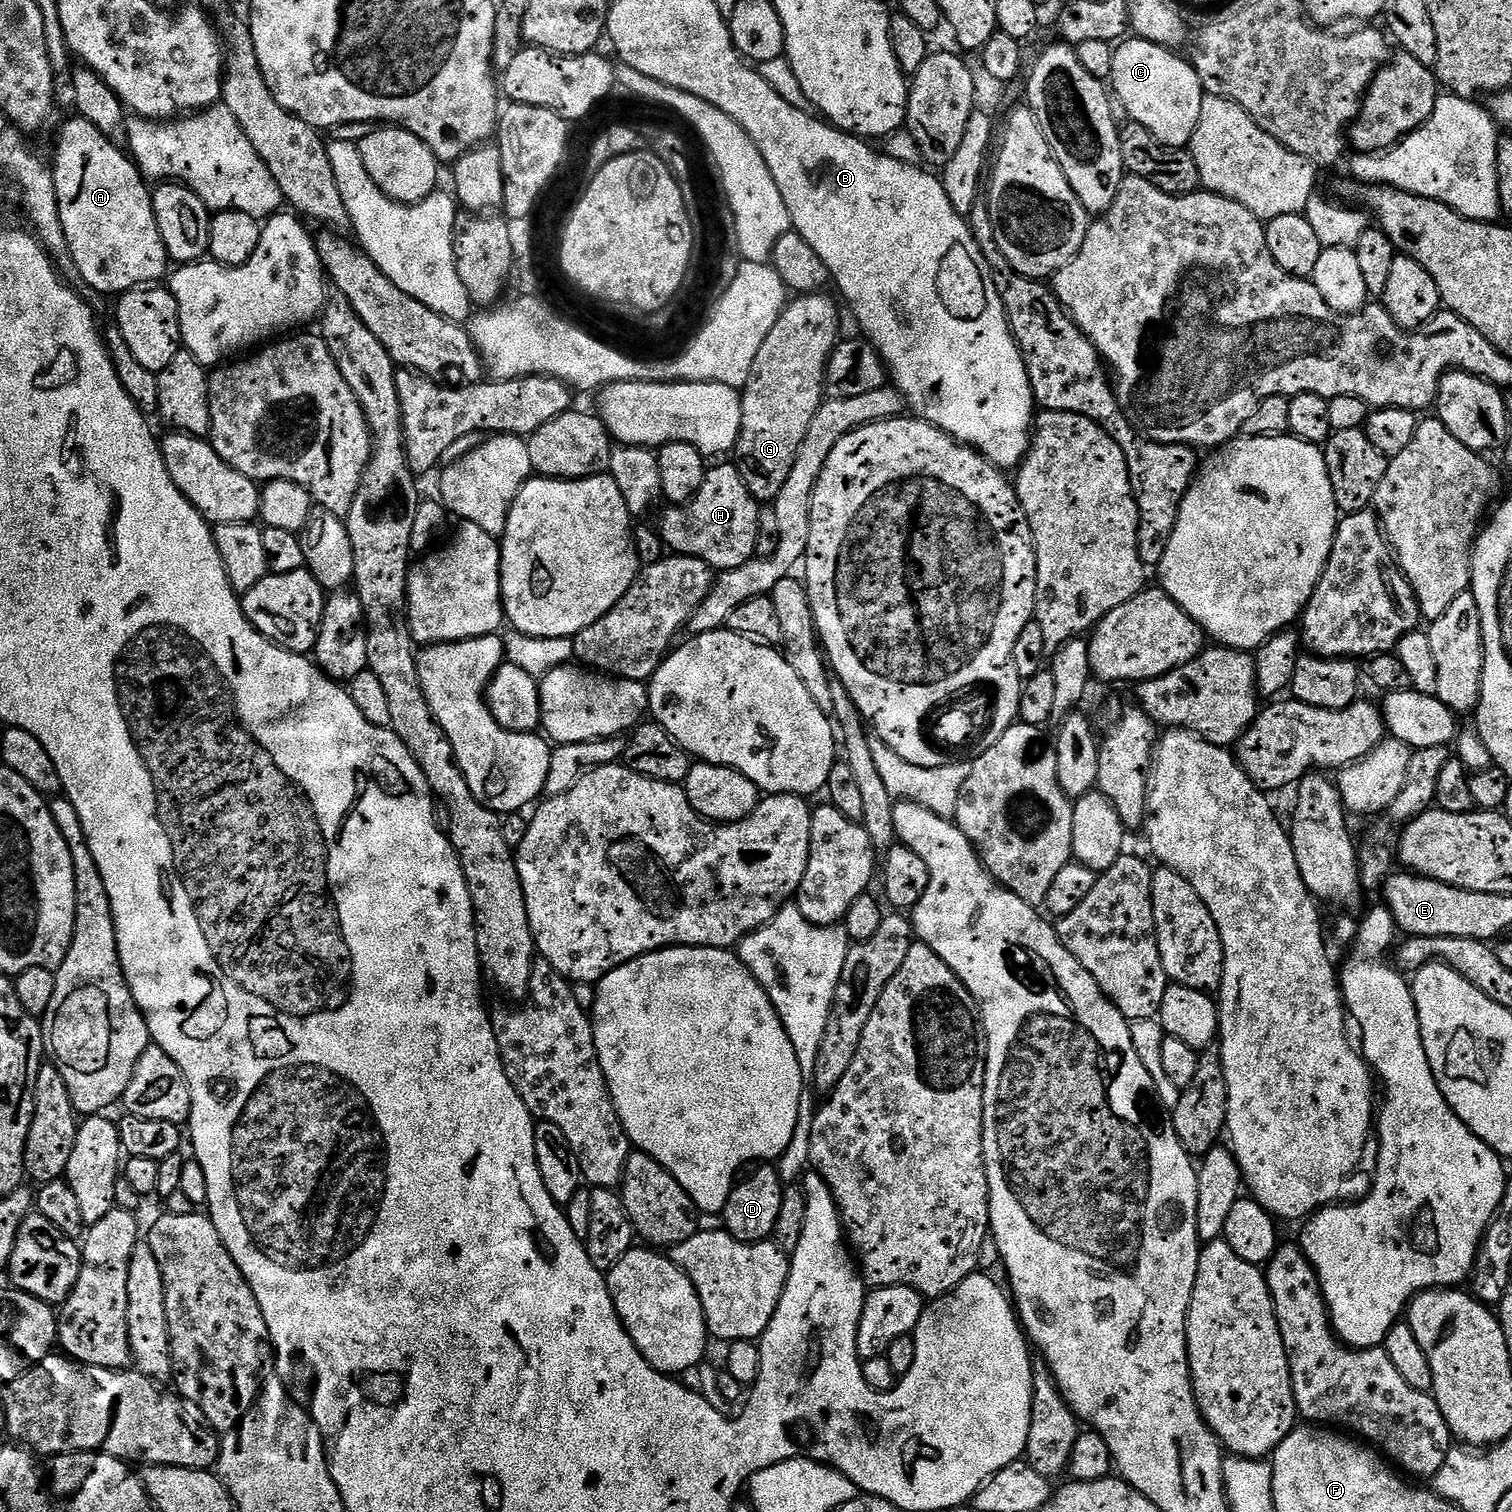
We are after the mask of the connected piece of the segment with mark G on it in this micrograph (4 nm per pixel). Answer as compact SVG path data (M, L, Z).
M800 294L785 304L774 330L766 334L766 342L758 350L750 378L742 389L742 426L734 463L758 502L775 501L778 490L790 478L806 430L810 430L814 414L826 399L828 360L840 340L842 308L824 295Z

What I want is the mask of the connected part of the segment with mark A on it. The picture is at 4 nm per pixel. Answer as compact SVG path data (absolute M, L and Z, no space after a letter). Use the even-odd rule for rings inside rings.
M73 118L60 128L60 137L56 140L56 161L51 161L50 167L58 194L58 214L62 218L62 230L68 243L66 252L69 257L72 255L77 274L94 291L115 294L163 281L160 279L164 271L166 276L170 268L168 251L158 230L152 192L135 163L121 149L115 148L98 126Z

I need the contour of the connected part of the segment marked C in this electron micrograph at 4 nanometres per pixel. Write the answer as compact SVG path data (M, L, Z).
M1128 38L1121 44L1124 45L1114 51L1114 70L1110 88L1115 99L1120 100L1124 109L1128 111L1129 121L1146 126L1146 130L1150 130L1152 137L1160 141L1165 149L1188 148L1198 126L1198 114L1202 114L1202 102L1206 95L1195 68L1185 57L1183 60L1182 57L1176 56L1180 54L1163 48L1160 44L1151 44L1139 38Z

